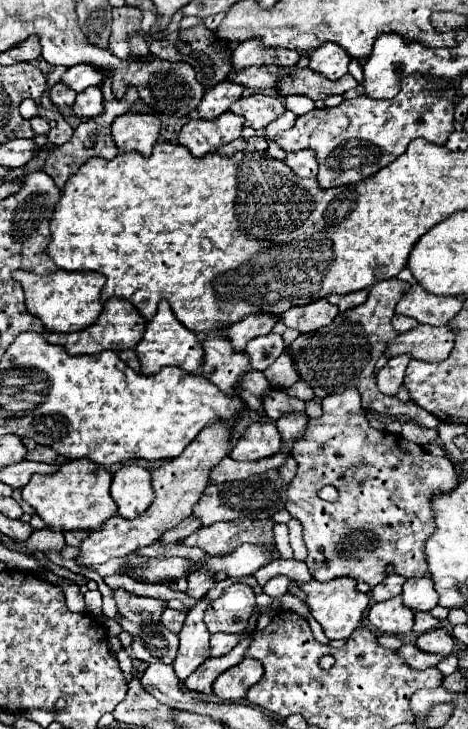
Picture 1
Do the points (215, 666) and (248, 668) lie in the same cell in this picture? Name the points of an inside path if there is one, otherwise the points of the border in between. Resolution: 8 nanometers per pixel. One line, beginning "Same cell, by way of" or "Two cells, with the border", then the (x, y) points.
Two cells, with the border (214, 693), (212, 687), (215, 680), (223, 672), (239, 664), (244, 657)

